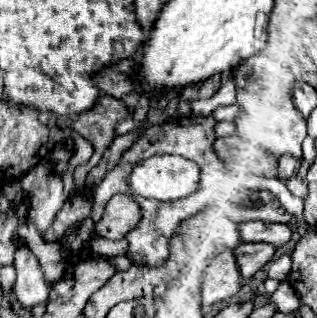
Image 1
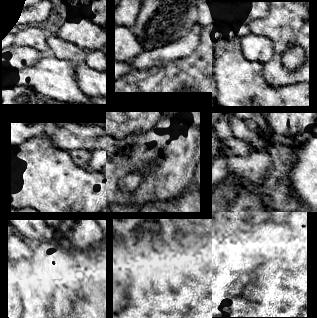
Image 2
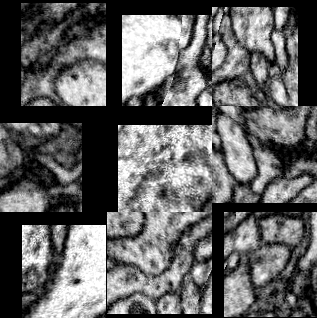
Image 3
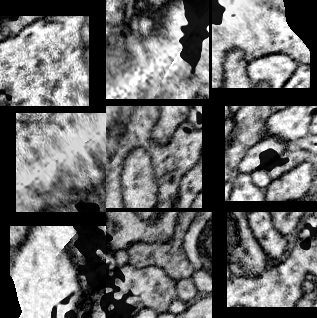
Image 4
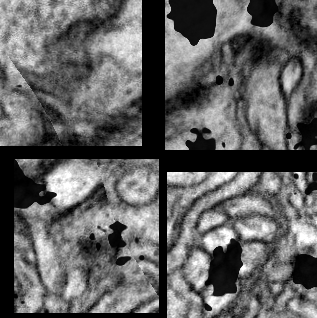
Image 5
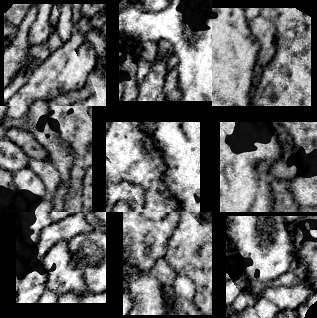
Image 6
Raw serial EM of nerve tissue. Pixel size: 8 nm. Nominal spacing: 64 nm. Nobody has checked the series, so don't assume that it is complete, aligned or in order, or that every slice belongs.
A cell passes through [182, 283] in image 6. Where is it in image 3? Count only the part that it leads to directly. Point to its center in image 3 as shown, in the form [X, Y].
[270, 165]

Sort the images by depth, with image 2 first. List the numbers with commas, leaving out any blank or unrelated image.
2, 4, 1, 3, 5, 6

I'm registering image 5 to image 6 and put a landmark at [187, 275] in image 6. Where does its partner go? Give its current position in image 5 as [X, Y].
[81, 275]

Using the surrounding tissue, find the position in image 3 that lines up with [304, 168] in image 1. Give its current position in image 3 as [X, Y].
[275, 57]

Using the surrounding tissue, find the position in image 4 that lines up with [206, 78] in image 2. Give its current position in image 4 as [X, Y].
[151, 244]

